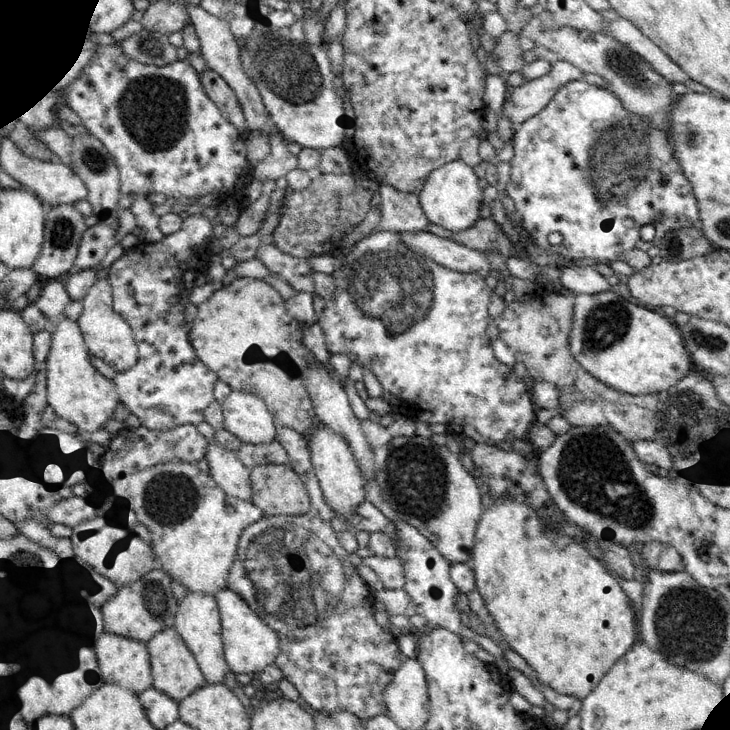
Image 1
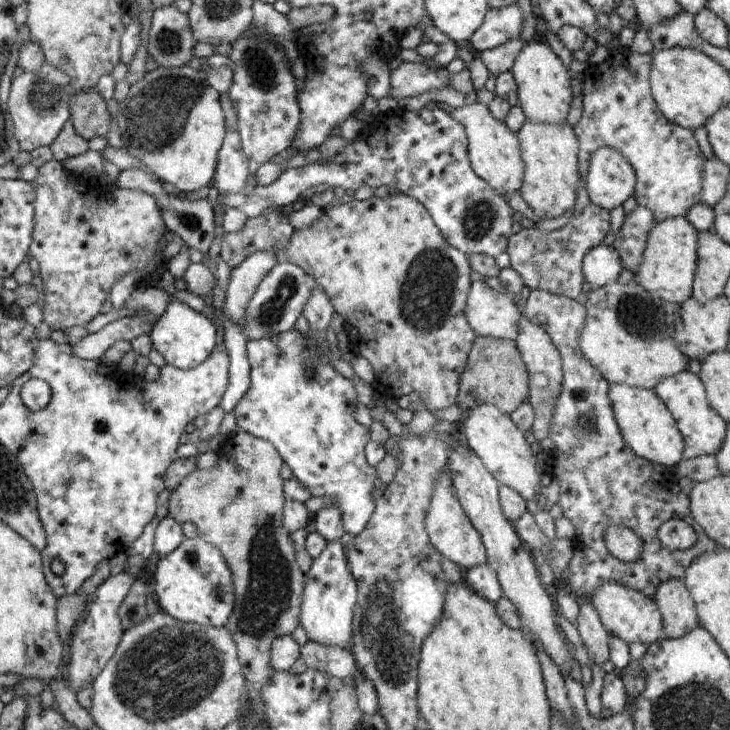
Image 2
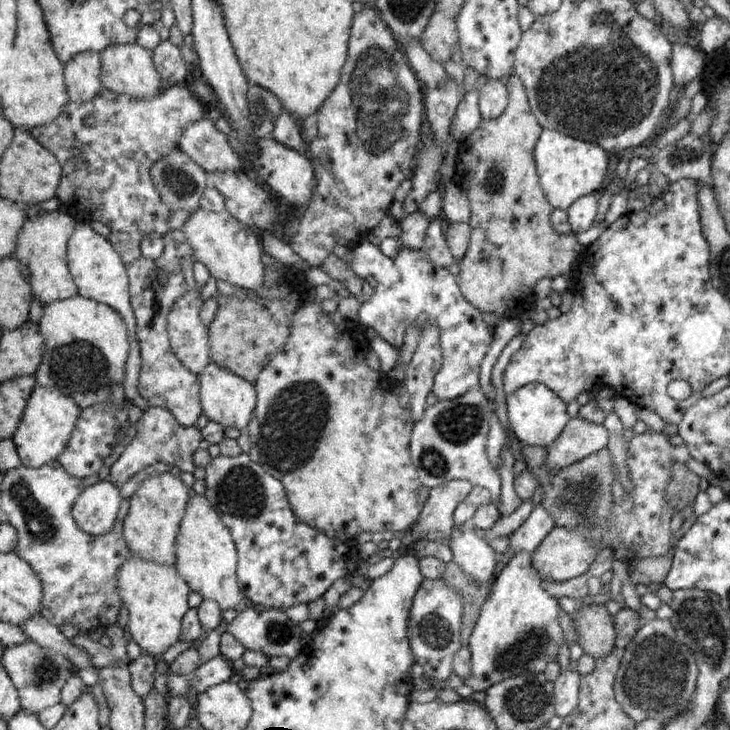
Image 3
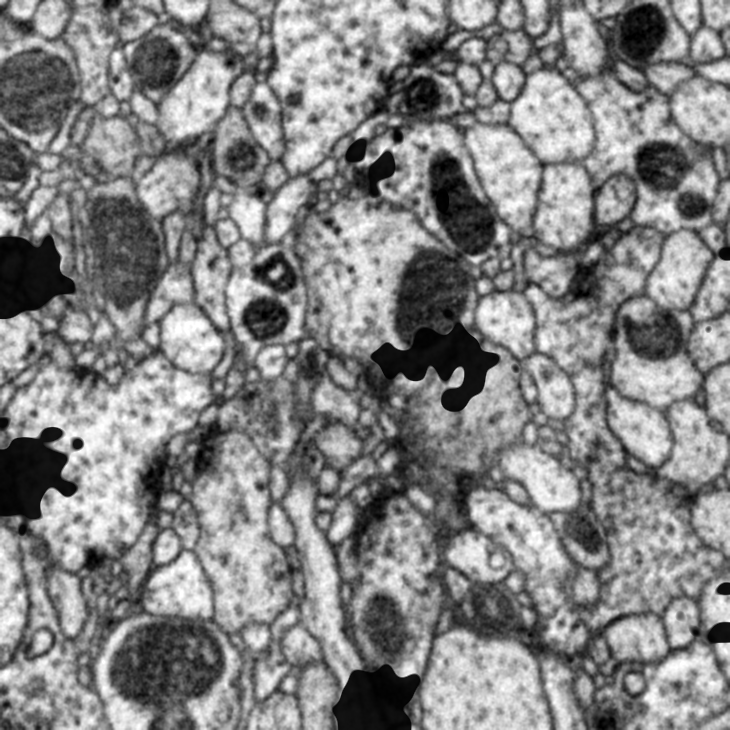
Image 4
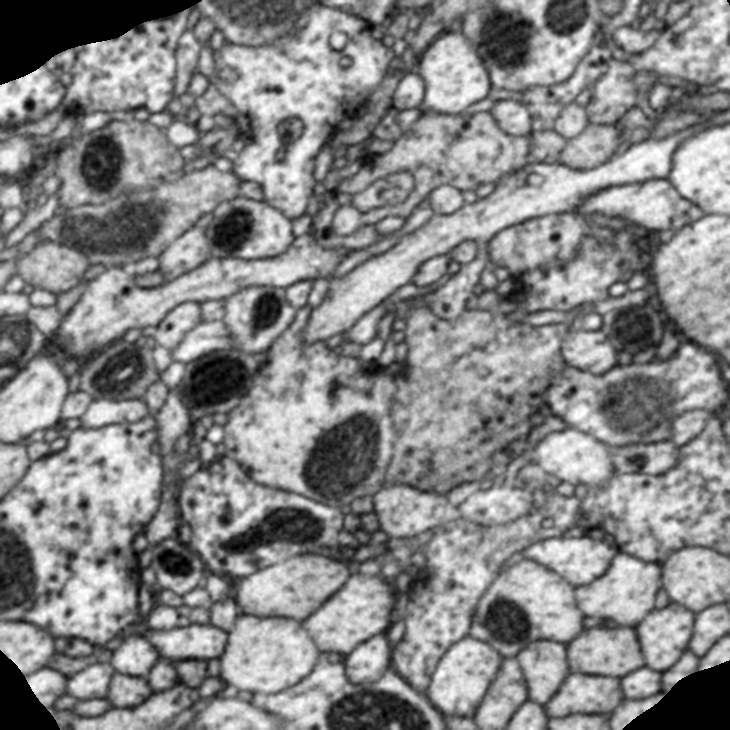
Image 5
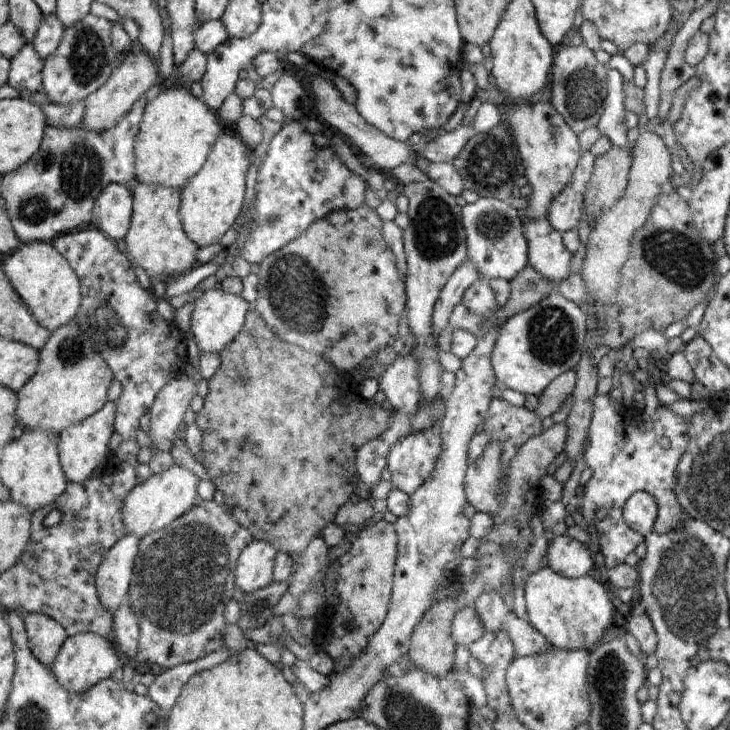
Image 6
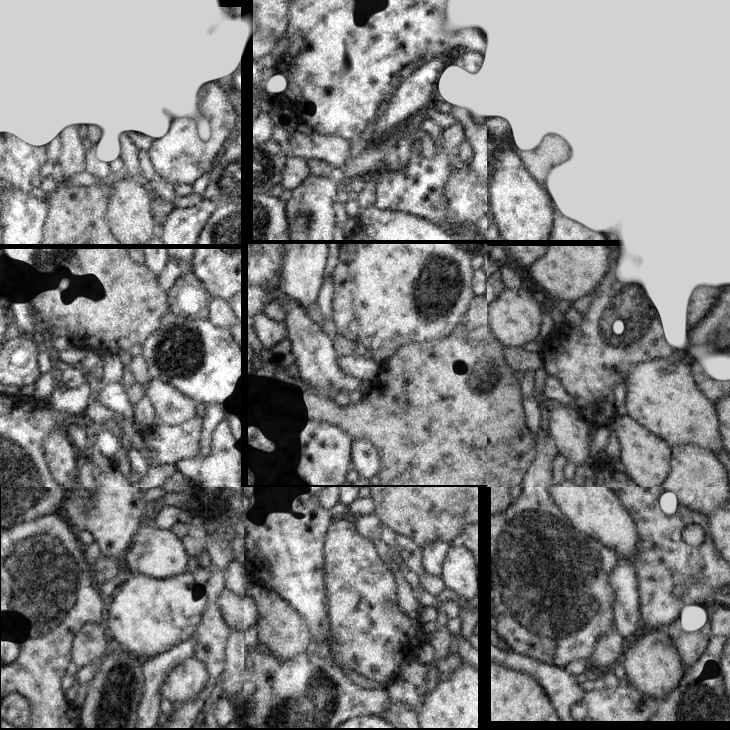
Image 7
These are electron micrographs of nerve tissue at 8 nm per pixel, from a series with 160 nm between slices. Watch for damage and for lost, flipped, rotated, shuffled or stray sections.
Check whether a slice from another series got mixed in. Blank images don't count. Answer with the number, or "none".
none

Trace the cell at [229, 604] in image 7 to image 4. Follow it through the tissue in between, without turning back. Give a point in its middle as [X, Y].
[300, 648]

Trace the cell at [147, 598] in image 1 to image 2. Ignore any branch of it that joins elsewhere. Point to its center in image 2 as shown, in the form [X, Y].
[702, 329]

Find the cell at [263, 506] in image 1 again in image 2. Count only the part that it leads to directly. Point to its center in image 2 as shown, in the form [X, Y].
[495, 374]

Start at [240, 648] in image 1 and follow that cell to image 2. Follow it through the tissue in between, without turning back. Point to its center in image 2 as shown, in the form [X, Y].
[651, 431]

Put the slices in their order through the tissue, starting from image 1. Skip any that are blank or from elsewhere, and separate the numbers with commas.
1, 2, 3, 4, 5, 6, 7

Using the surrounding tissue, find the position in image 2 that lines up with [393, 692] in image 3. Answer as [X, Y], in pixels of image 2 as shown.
[297, 44]

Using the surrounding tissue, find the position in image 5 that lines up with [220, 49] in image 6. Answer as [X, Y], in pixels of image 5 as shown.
[178, 659]

